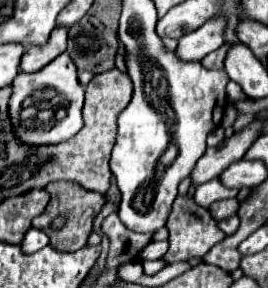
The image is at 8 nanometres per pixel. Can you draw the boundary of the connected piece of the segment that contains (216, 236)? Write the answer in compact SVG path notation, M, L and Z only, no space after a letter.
M185 194L185 196L177 196L177 200L173 202L173 210L169 214L169 220L165 224L165 228L169 230L169 248L163 256L163 260L167 264L173 264L173 262L187 262L191 258L203 258L211 246L215 246L217 242L221 242L225 238L225 234L219 230L217 222L211 218L209 210L201 208L195 204L195 200Z

